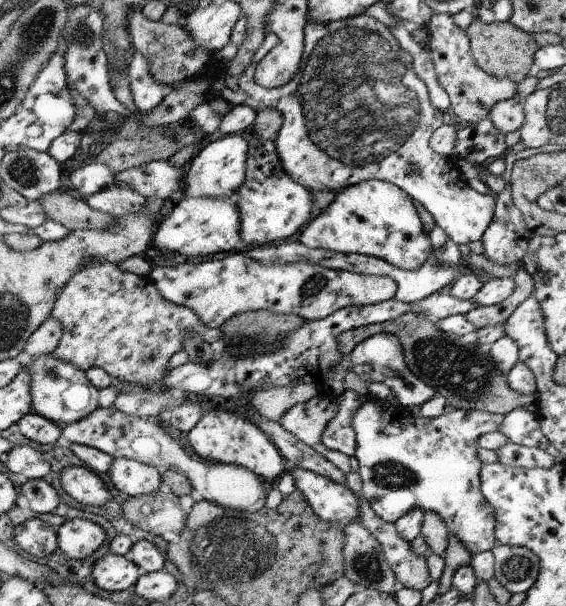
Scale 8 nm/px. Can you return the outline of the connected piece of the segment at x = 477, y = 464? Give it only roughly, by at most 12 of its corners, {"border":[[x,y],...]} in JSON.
{"border":[[505,415],[353,418],[376,515],[437,513],[472,556],[498,544],[480,439]]}

